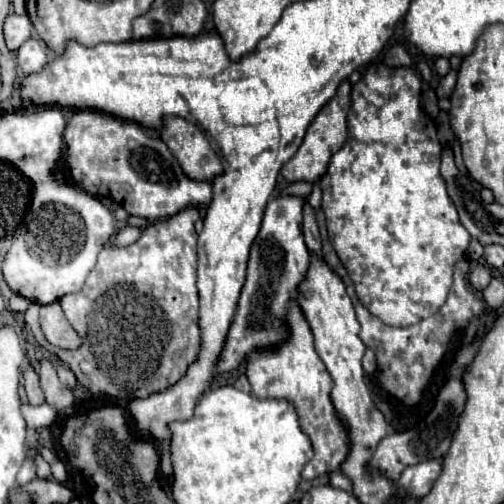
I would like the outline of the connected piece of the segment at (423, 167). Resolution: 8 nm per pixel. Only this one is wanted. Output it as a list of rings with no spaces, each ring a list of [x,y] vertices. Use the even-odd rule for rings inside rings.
[[[371,64],[351,90],[349,140],[333,154],[327,174],[319,180],[329,240],[353,280],[361,304],[389,326],[411,326],[437,314],[449,294],[453,266],[465,258],[471,240],[449,202],[439,174],[441,144],[433,120],[421,112],[419,96],[421,80],[415,68]]]

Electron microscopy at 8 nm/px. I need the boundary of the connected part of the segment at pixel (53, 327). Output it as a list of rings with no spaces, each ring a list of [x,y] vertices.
[[[59,302],[41,306],[41,330],[45,338],[61,348],[77,348],[81,346],[81,338],[77,338],[77,332],[69,326]]]

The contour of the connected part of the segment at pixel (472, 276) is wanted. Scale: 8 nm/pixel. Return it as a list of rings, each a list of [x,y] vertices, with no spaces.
[[[475,264],[473,268],[471,268],[471,272],[469,272],[469,286],[473,288],[473,290],[477,290],[477,292],[481,292],[481,290],[485,290],[487,288],[487,284],[491,282],[491,272],[489,272],[489,268],[485,266],[485,264]]]

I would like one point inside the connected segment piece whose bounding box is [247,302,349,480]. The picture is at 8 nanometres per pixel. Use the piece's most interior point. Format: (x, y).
(294, 372)

